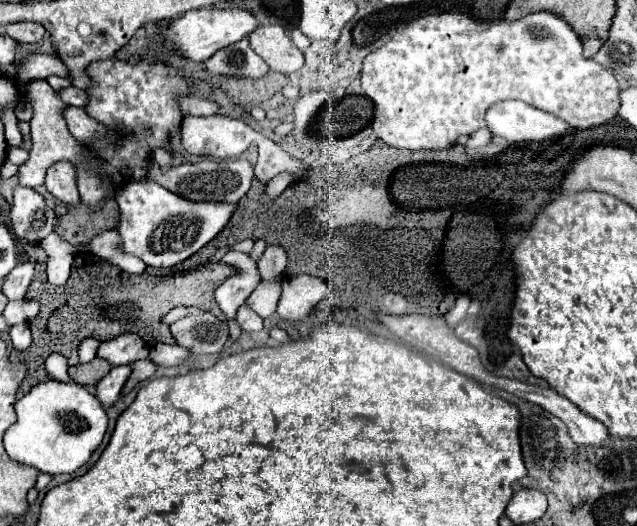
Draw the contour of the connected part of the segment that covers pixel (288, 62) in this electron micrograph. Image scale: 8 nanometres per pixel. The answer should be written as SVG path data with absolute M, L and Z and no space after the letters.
M258 26L248 34L252 50L266 60L274 72L296 72L304 64L304 54L294 46L282 26Z

